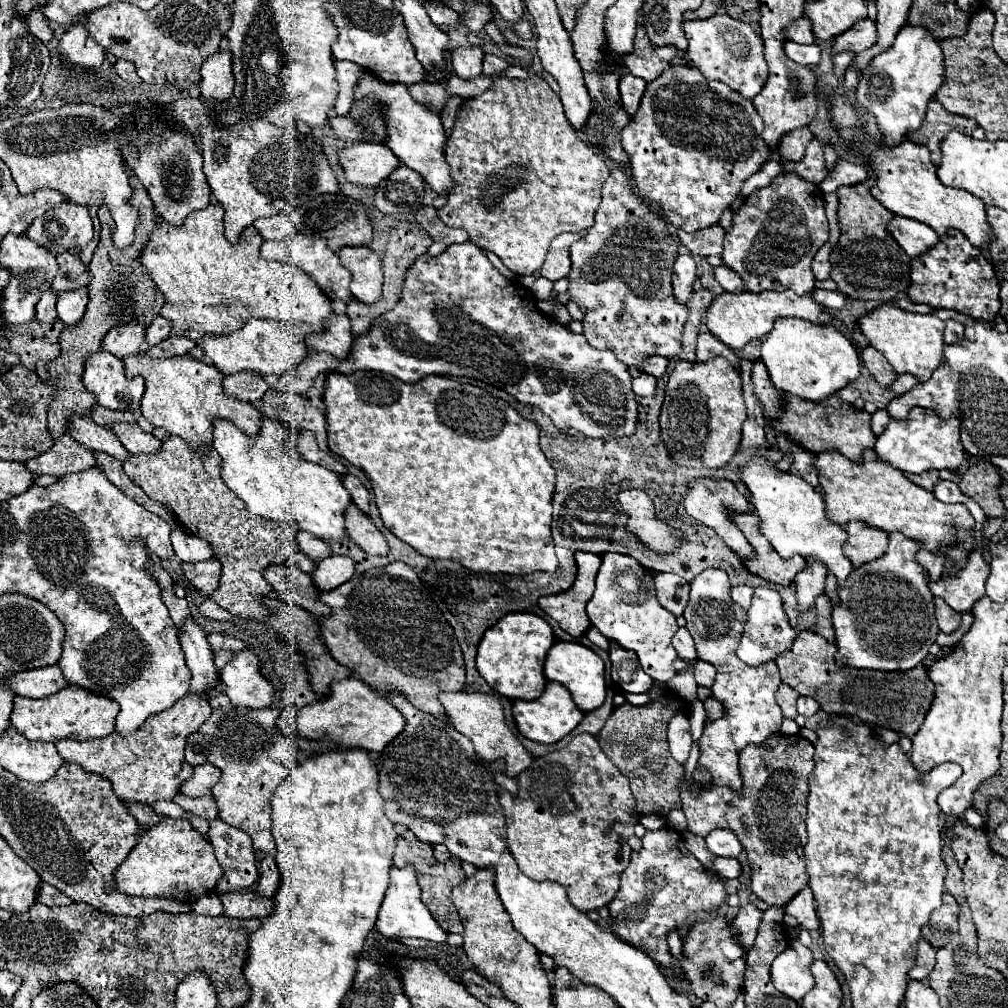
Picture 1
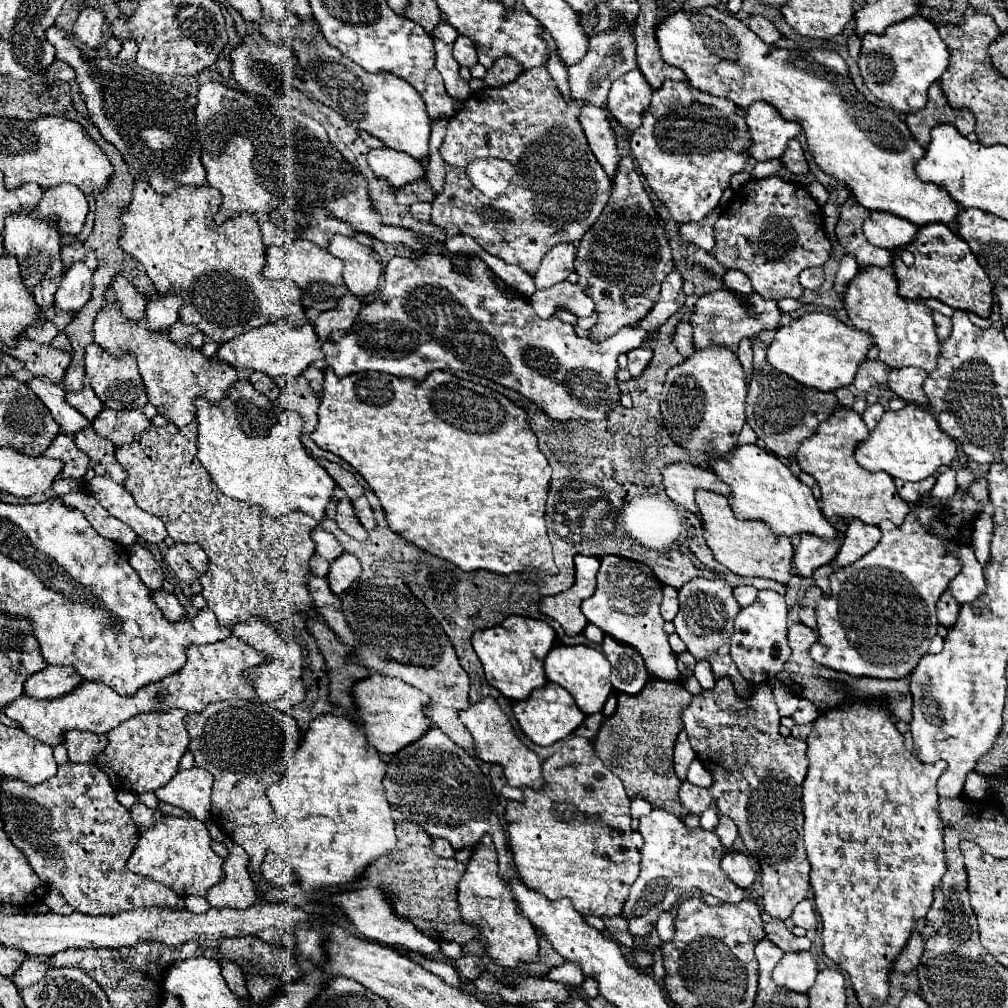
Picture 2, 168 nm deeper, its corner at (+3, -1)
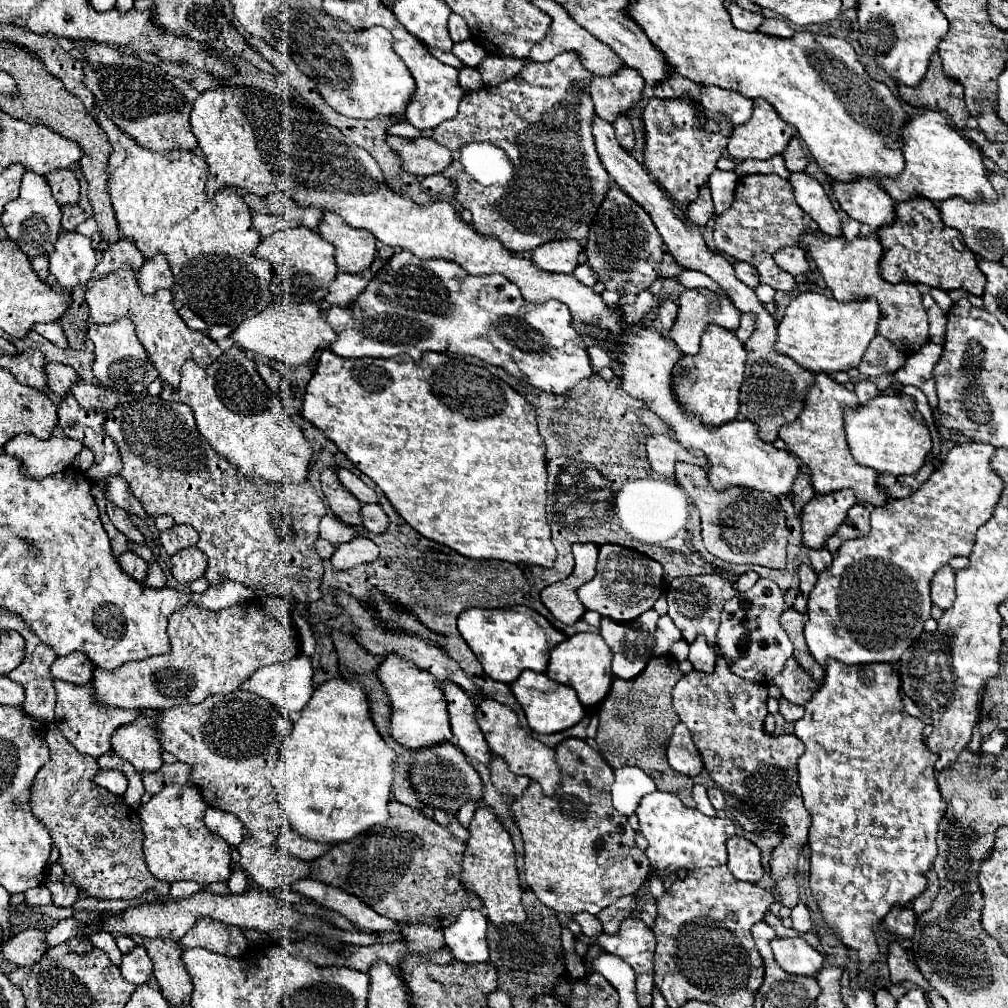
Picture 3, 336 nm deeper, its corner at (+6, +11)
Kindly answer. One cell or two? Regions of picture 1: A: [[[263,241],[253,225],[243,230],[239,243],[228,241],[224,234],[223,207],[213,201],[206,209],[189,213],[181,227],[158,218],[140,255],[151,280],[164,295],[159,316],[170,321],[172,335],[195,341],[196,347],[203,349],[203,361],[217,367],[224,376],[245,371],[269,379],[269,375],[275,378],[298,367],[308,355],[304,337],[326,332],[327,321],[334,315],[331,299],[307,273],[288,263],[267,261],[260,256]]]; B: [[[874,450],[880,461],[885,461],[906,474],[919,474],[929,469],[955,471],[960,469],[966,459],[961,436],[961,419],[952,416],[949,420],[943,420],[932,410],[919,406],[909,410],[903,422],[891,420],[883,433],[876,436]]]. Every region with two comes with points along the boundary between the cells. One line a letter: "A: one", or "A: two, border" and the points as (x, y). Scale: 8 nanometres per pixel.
A: two, border (303, 338), (290, 332), (281, 321), (253, 316), (227, 334), (206, 335), (196, 342)
B: one

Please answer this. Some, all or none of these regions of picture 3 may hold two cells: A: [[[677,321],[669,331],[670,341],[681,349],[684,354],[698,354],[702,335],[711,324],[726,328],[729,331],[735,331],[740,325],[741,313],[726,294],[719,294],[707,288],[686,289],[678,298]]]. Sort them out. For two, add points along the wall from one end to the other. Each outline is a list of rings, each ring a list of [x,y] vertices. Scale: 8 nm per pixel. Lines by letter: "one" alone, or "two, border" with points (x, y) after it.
A: one

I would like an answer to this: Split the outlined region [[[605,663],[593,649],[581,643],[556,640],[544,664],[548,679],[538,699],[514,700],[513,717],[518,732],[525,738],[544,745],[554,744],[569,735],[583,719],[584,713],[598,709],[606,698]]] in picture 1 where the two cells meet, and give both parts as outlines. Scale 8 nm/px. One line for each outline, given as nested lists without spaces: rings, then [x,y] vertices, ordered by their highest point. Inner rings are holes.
[[[556,640],[545,658],[545,678],[567,687],[575,705],[584,713],[598,709],[605,702],[607,688],[604,673],[603,659],[592,648],[581,643]]]
[[[555,681],[547,682],[538,699],[514,700],[512,710],[518,732],[530,741],[544,745],[557,743],[569,735],[584,716],[584,711],[575,705],[569,689]]]

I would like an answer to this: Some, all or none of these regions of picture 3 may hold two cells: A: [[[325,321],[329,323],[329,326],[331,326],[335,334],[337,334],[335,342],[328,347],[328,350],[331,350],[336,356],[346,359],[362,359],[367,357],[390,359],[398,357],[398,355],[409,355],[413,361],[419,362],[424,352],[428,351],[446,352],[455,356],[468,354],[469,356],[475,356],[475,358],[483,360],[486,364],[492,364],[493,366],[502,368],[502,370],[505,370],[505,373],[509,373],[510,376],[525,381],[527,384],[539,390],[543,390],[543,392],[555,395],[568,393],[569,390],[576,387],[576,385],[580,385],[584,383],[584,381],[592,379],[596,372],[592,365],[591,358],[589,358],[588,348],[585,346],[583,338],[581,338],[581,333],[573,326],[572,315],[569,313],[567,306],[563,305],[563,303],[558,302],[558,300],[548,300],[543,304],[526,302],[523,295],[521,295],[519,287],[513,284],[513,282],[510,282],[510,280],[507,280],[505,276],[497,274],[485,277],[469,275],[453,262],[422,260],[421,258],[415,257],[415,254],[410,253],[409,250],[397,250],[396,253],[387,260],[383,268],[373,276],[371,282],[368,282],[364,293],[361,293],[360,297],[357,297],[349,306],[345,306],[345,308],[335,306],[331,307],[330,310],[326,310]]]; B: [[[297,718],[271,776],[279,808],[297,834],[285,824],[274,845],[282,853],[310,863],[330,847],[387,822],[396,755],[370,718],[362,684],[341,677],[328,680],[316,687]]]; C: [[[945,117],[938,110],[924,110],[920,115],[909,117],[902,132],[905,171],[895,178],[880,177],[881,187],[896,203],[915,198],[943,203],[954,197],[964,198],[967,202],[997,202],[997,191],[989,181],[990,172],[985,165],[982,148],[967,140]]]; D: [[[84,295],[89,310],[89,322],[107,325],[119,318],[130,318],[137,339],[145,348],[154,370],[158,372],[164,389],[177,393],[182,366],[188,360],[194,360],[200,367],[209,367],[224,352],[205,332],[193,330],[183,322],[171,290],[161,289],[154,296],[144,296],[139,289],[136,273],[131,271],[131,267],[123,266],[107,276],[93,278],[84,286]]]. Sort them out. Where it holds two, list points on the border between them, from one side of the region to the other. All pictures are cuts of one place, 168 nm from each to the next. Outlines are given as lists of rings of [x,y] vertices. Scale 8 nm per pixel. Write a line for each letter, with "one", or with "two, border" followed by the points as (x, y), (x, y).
A: one
B: two, border (297, 833), (300, 837), (326, 844), (329, 847)
C: one
D: one

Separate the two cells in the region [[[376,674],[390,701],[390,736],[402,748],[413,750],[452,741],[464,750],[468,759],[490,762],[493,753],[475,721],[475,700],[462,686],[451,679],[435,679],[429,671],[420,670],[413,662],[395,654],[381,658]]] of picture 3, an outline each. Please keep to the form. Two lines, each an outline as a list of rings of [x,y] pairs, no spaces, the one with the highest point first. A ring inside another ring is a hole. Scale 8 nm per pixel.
[[[395,654],[381,658],[376,674],[389,697],[390,736],[393,741],[408,750],[452,741],[447,702],[436,686],[433,674],[420,670],[413,662]]]
[[[436,679],[436,686],[441,689],[447,702],[452,743],[464,750],[468,759],[488,764],[493,757],[481,729],[475,721],[475,700],[469,697],[462,686],[451,679]]]

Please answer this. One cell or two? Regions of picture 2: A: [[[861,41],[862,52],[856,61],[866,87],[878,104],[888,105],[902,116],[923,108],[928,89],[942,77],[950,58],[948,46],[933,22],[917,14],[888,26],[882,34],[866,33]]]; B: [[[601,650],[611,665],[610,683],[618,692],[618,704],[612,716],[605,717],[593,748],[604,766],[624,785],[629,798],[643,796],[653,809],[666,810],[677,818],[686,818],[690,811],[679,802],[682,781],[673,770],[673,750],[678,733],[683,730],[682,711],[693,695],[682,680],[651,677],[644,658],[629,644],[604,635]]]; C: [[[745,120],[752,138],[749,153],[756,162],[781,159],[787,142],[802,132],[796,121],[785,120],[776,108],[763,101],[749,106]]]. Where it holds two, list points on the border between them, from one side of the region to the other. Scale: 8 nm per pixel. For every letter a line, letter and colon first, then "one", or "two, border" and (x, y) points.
A: one
B: two, border (650, 676), (638, 693), (618, 693)
C: one

